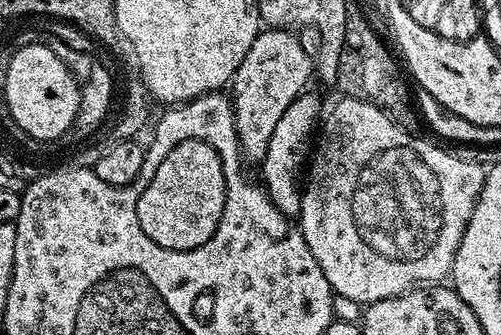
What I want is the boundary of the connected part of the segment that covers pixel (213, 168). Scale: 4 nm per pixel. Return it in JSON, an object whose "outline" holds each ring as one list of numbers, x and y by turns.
{"outline":[[185,139,161,162,137,198,137,221,144,234,165,249,198,249,215,233,223,216,226,174,214,147,200,139]]}

